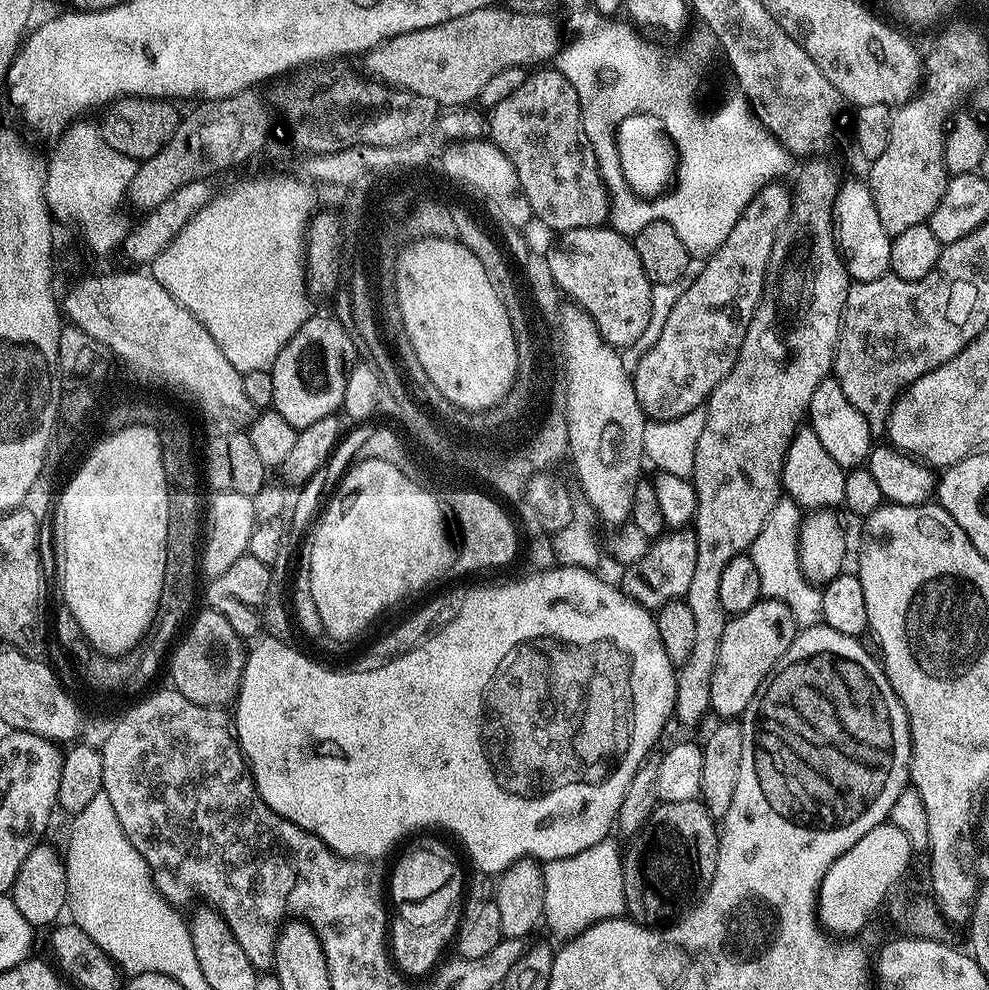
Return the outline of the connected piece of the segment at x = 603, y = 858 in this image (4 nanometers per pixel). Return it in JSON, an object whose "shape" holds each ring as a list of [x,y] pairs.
{"shape":[[[609,838],[582,850],[582,854],[570,854],[570,858],[547,861],[544,870],[544,918],[543,923],[556,936],[571,938],[580,936],[590,926],[603,920],[623,917],[626,912],[626,886],[624,885],[624,857],[622,848]]]}

